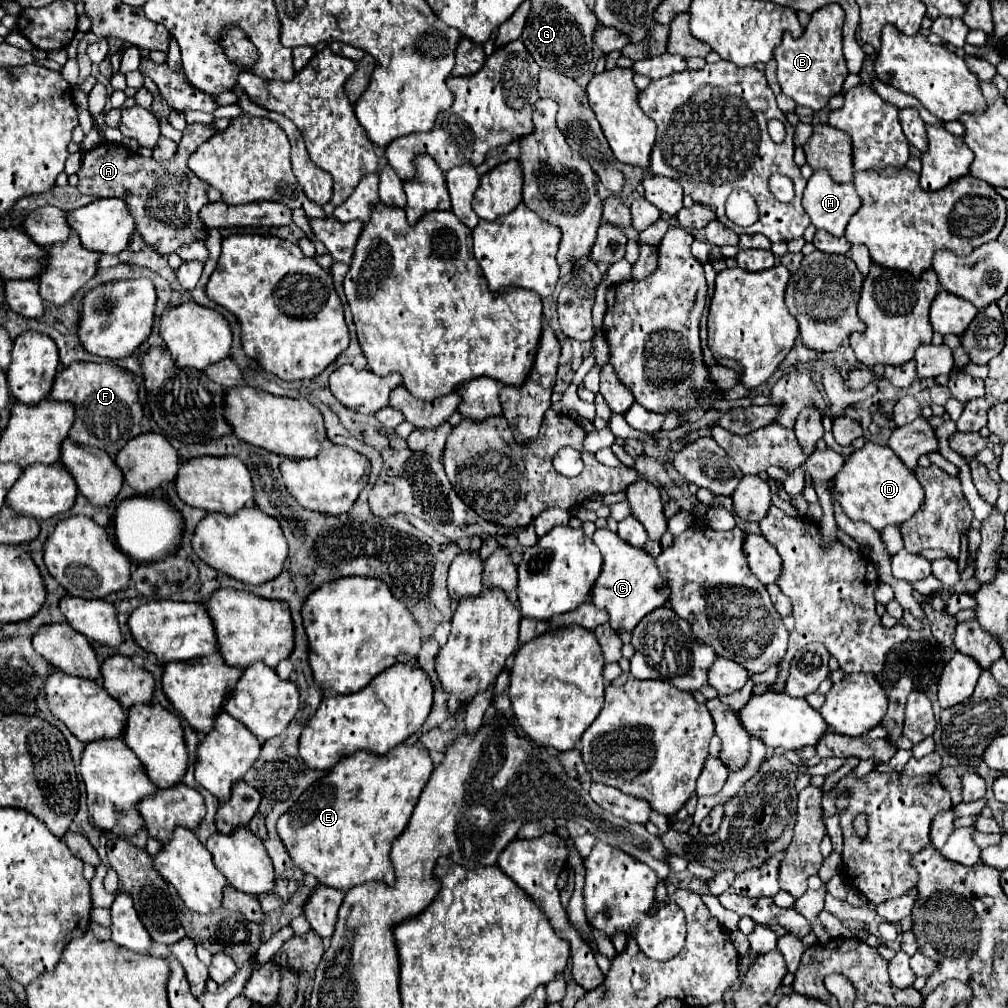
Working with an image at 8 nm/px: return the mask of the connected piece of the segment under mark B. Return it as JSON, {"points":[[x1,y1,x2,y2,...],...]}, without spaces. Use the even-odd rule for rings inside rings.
{"points":[[827,5,811,15,809,25,799,39,793,39,789,33,785,33,781,45,775,49,773,55,777,59,779,87,797,105,821,111,827,107,833,95,841,93,843,81,849,73,843,57,843,21,843,9,839,5]]}

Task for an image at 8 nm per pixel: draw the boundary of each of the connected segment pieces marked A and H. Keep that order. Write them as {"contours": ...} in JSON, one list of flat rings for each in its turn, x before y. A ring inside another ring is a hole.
{"contours":[[[188,124,177,157,171,161,147,161,147,157,117,143,101,143,83,155,79,169,79,191,91,197,117,197,127,203,131,217,135,217,135,231,157,253,167,257,181,245,207,239,207,227,199,219,199,211,209,203,205,183,199,181,189,169,187,159,193,151,213,135,213,129,204,124],[187,177,187,189,185,185],[175,183,175,187,173,187]],[[815,171,803,191,803,209,817,229,841,237,851,215,861,207,853,183,835,183,829,173]]]}

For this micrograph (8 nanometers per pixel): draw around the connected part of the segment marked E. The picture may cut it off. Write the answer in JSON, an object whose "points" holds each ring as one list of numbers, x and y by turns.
{"points":[[403,743,387,755,357,751,345,757,279,817,277,831,291,861,327,887,351,889,367,881,393,885,389,847,407,827,431,771,429,753]]}

